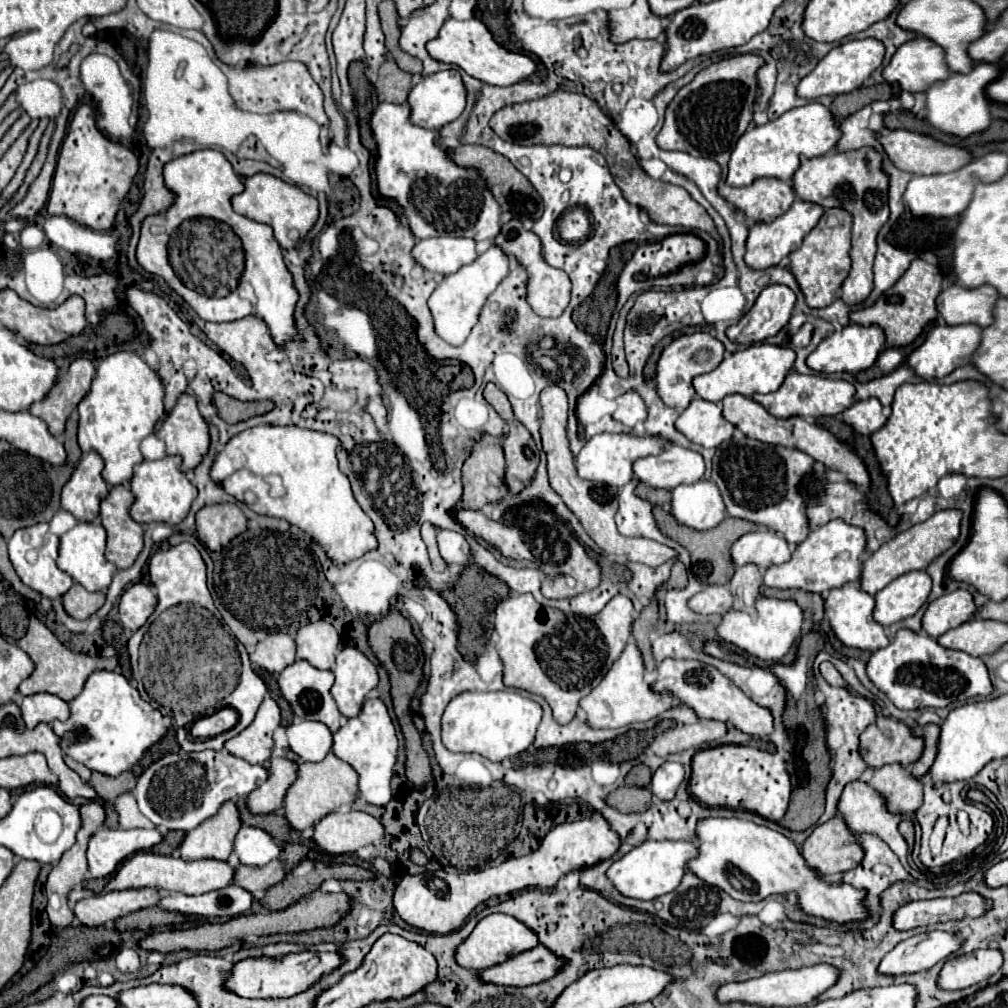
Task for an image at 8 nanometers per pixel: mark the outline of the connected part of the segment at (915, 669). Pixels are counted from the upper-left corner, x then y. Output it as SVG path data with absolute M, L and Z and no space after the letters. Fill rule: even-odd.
M900 629L888 647L872 653L866 665L870 681L888 695L898 709L922 709L922 707L948 707L952 703L964 703L972 697L988 697L992 683L988 669L980 657L970 657L962 651L950 651L936 643L926 633L914 633Z

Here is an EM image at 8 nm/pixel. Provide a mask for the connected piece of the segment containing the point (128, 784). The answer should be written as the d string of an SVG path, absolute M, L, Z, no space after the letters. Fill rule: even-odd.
M124 771L118 777L92 773L92 779L88 781L88 785L94 787L98 797L102 797L104 801L114 801L118 795L122 795L126 791L132 791L134 789L134 781L136 781L136 777L130 771Z

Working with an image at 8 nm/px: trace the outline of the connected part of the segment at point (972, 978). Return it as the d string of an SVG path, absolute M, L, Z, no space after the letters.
M978 949L968 955L950 957L940 971L938 985L948 991L966 989L992 977L1002 967L1002 961L1000 949Z

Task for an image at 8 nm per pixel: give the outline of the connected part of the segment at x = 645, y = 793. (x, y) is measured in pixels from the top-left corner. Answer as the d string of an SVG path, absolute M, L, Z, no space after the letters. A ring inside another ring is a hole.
M618 787L608 797L606 803L620 813L640 813L652 805L652 793L642 787Z

